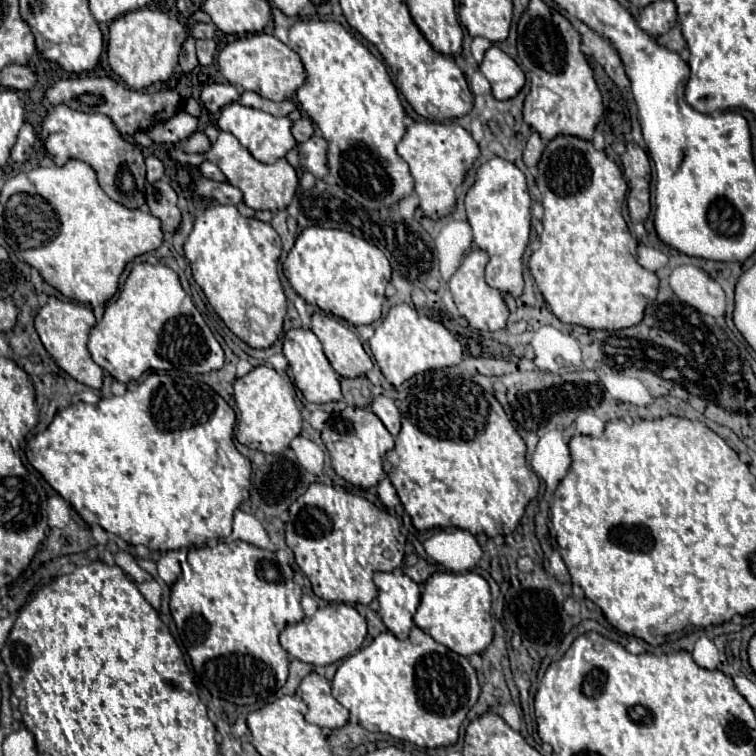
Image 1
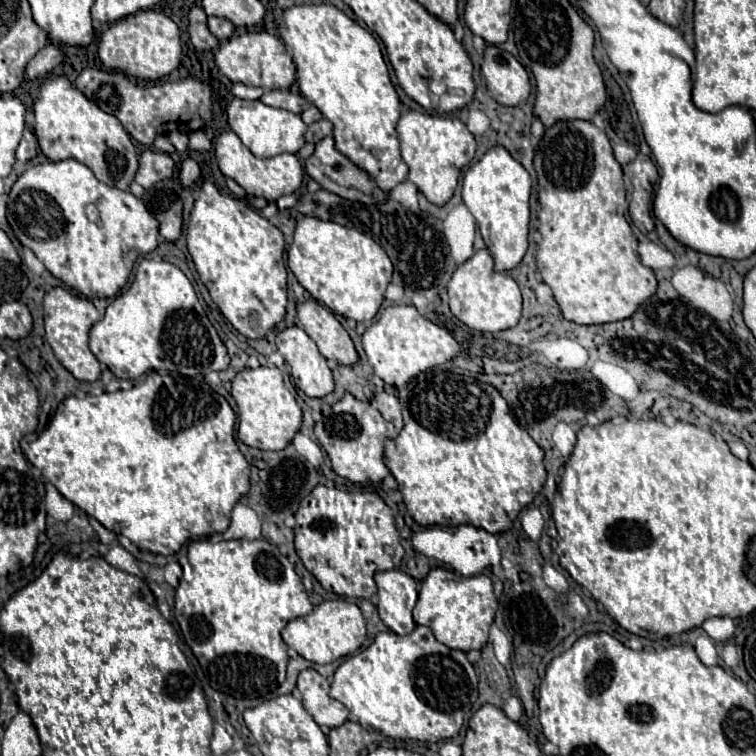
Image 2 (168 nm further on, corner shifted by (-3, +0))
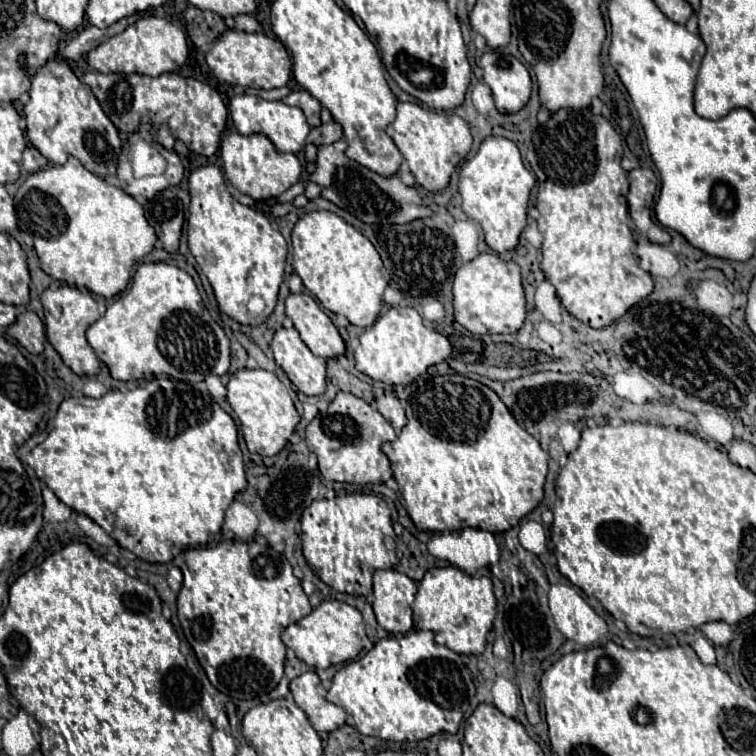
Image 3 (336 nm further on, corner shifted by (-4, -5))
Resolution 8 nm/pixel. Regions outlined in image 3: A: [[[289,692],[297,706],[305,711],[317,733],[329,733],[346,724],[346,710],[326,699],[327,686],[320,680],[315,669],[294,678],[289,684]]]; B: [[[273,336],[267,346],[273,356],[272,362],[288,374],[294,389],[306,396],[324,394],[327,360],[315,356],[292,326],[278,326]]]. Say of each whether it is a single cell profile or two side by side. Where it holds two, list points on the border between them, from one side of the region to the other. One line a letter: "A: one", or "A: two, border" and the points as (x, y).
A: one
B: one

